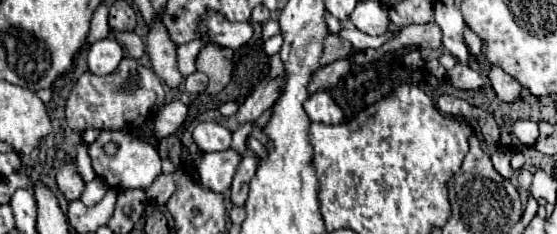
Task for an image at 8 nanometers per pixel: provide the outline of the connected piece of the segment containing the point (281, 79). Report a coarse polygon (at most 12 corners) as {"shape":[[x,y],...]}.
{"shape":[[272,55],[268,77],[230,117],[218,123],[236,131],[256,121],[282,95],[286,69]]}

